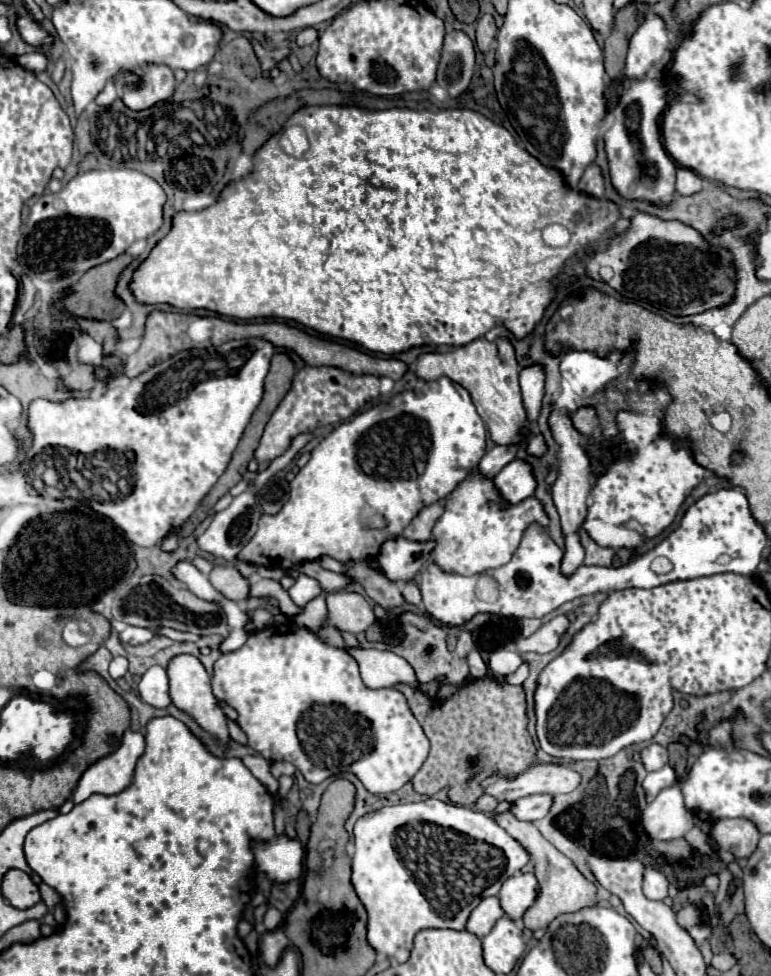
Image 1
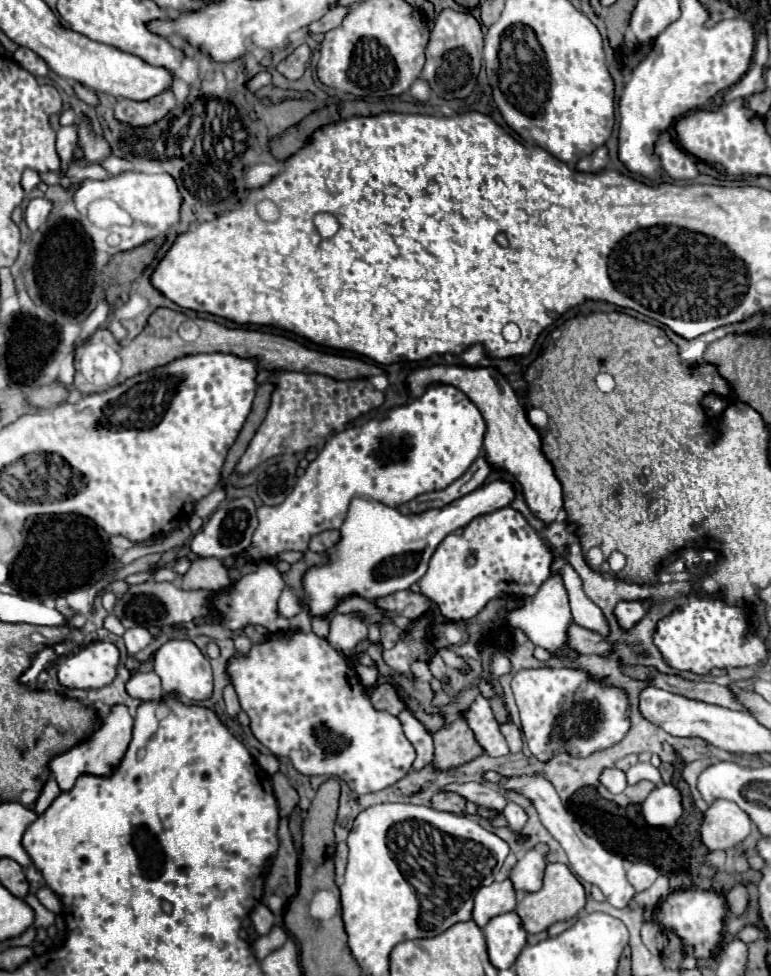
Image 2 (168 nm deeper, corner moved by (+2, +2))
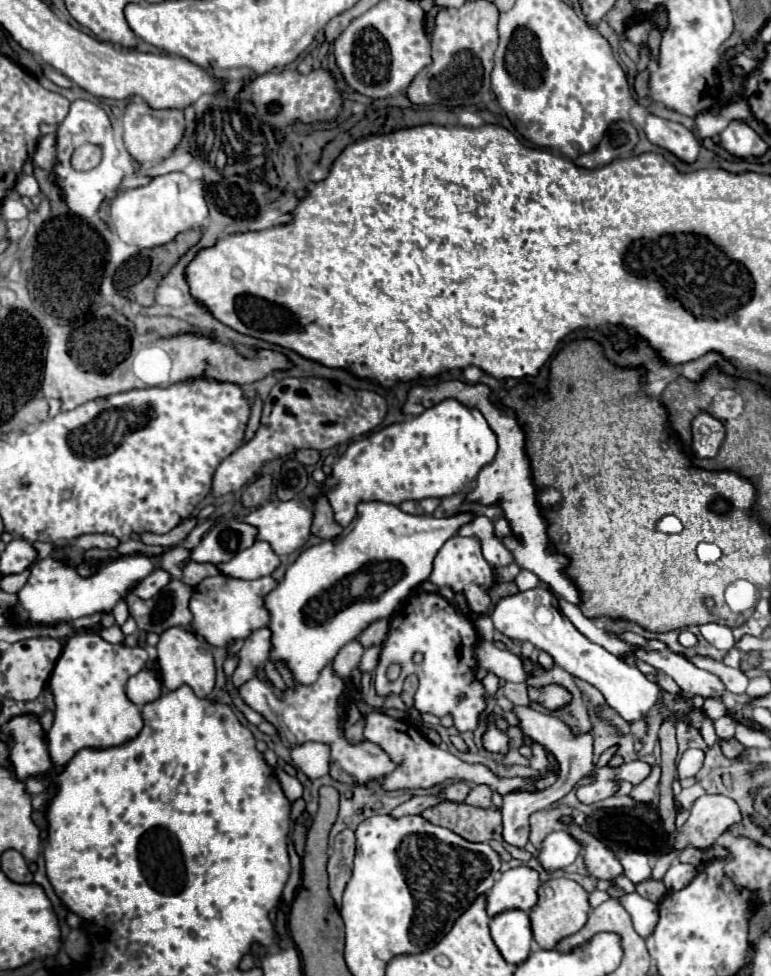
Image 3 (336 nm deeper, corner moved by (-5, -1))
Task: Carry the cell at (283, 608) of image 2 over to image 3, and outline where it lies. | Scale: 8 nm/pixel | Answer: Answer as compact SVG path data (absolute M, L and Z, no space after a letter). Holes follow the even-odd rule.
M262 627L244 641L244 647L238 653L240 665L236 667L236 671L232 675L234 685L240 687L246 681L250 681L256 675L256 669L268 661L270 653L272 653L272 631L270 631L270 627Z

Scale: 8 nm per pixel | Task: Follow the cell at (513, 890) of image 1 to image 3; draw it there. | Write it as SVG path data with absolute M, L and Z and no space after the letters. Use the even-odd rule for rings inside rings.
M556 831L544 839L542 847L538 849L536 861L546 873L554 873L574 863L578 853L578 843L574 843L574 839L566 835L566 831Z

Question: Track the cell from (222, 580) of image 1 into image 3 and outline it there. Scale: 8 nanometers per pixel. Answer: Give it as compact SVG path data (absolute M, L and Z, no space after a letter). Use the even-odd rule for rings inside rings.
M188 561L184 565L184 575L182 575L182 581L190 587L196 587L198 583L202 583L206 577L214 577L218 575L218 567L212 565L212 563L194 563L194 561Z

